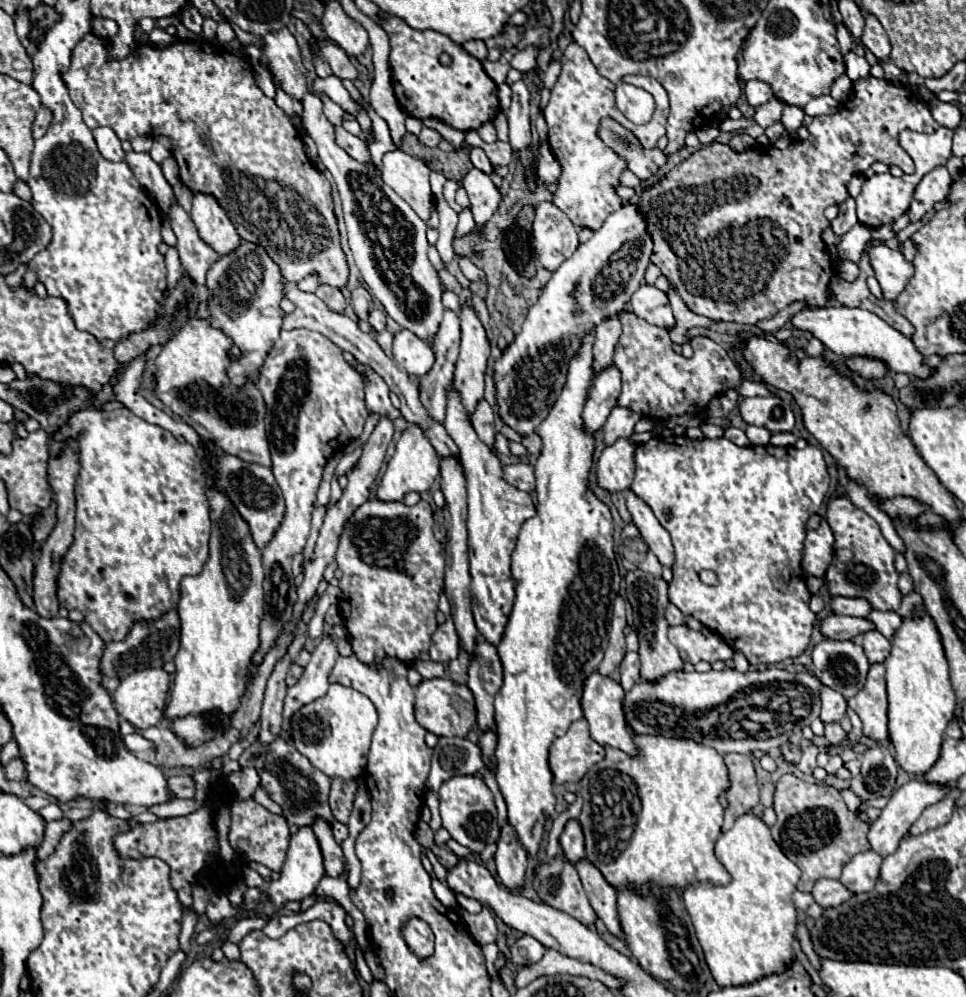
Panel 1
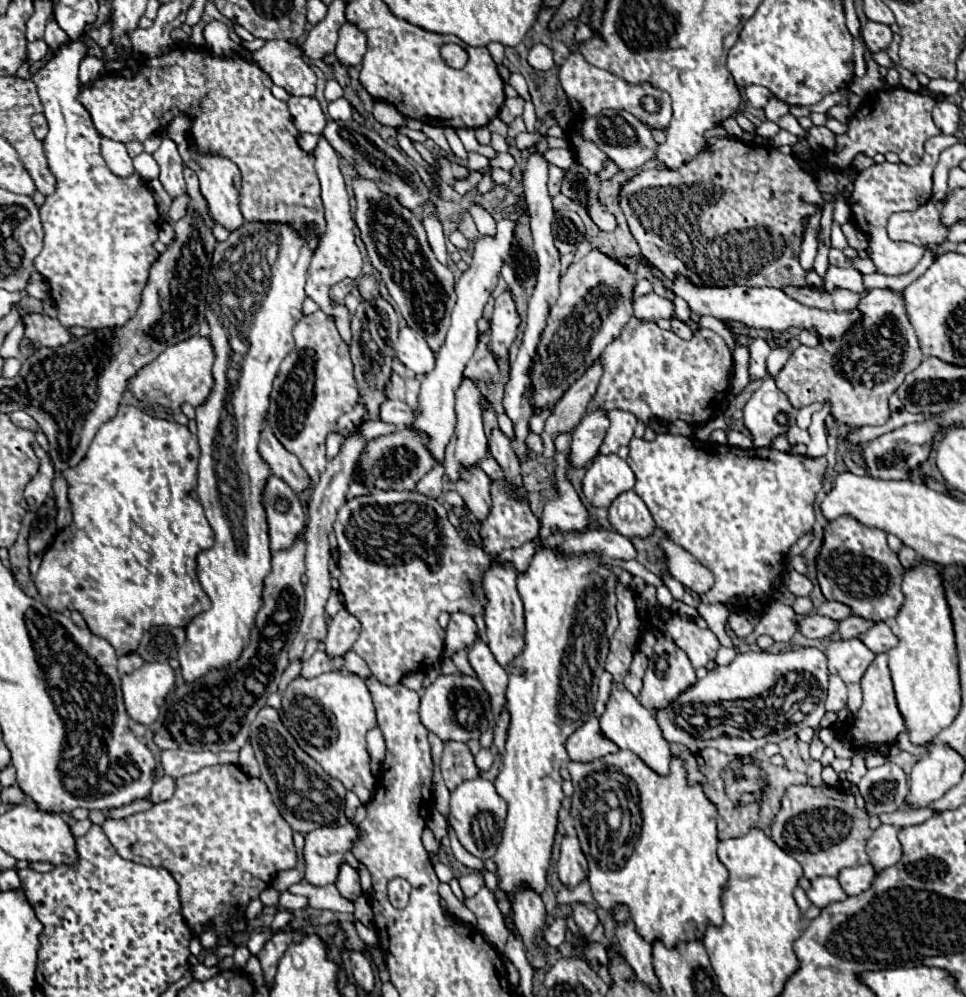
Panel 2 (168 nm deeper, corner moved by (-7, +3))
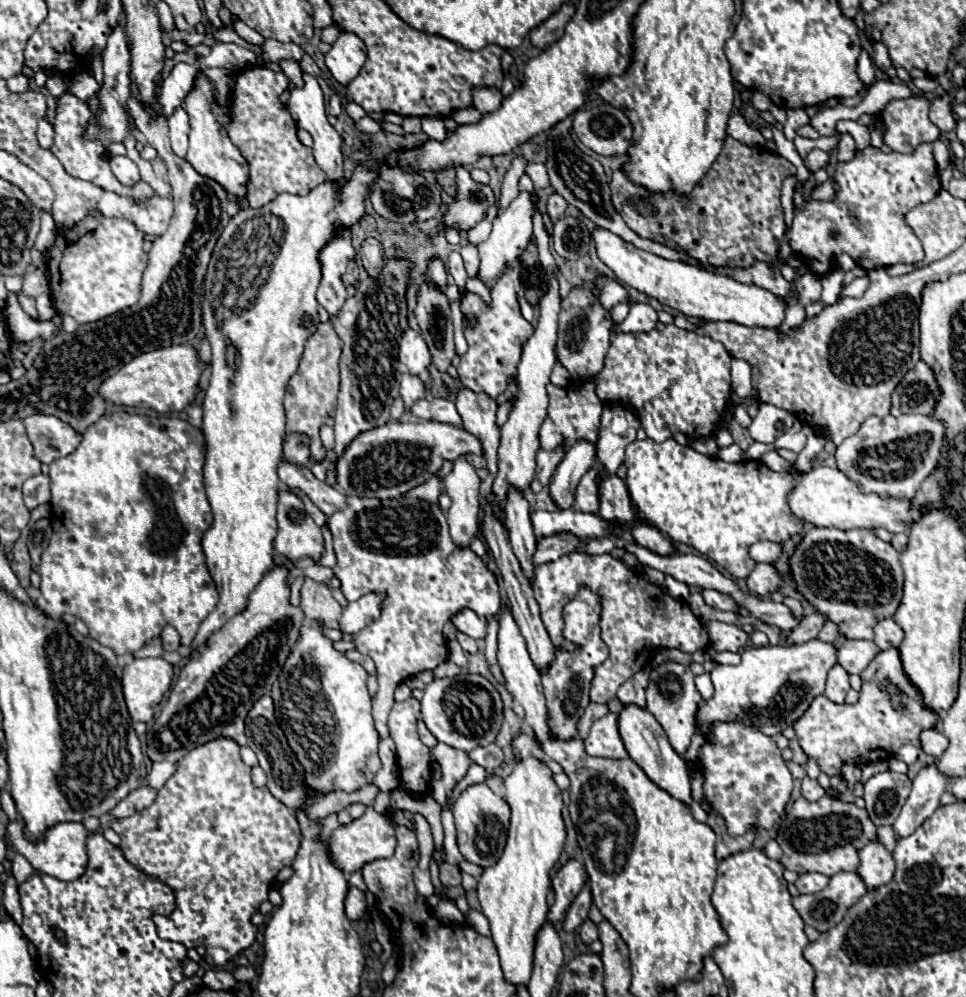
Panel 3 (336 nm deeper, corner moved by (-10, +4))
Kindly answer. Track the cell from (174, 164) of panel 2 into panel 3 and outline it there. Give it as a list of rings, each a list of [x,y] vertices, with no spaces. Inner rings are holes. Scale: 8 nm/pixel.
[[[178,106],[168,118],[168,130],[170,130],[170,142],[172,142],[172,150],[176,152],[176,156],[186,156],[186,148],[188,148],[188,114],[182,106]]]

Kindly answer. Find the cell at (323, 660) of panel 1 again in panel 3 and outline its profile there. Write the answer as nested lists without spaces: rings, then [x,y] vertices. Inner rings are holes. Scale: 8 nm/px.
[[[364,594],[364,598],[350,602],[342,612],[340,628],[344,632],[358,634],[364,626],[380,618],[380,602],[384,602],[384,594]]]

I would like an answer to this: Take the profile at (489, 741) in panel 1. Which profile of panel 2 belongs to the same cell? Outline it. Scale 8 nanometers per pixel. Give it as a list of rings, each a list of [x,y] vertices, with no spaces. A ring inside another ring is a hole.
[[[481,749],[477,755],[475,755],[475,763],[479,767],[479,771],[487,771],[493,763],[493,753],[491,749]]]

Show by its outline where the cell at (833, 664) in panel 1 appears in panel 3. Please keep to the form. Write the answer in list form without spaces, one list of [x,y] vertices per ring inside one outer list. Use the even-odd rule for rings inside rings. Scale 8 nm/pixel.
[[[844,640],[838,644],[838,664],[848,674],[860,674],[880,652],[872,640]]]

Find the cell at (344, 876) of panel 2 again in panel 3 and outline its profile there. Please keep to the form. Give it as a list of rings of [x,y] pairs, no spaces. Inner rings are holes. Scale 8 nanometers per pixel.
[[[350,886],[348,896],[346,896],[346,916],[350,920],[362,920],[364,912],[366,912],[364,892],[358,890],[358,888],[354,888],[354,886]]]

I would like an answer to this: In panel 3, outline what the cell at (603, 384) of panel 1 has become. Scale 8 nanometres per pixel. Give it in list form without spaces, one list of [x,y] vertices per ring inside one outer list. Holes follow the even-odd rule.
[[[576,442],[562,458],[556,468],[556,474],[550,482],[550,498],[562,510],[572,508],[574,504],[574,490],[578,480],[592,468],[596,460],[596,448],[590,442]]]

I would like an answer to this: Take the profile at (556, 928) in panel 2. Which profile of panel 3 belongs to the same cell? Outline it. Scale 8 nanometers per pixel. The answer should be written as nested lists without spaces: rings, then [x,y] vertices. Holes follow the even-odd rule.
[[[586,882],[586,884],[584,884],[584,888],[580,890],[580,894],[576,896],[576,900],[572,902],[572,906],[570,906],[568,914],[566,914],[566,920],[564,920],[564,924],[562,924],[562,926],[564,926],[564,930],[568,930],[568,932],[576,930],[576,928],[586,920],[590,906],[592,906],[592,896],[590,896],[588,882]]]

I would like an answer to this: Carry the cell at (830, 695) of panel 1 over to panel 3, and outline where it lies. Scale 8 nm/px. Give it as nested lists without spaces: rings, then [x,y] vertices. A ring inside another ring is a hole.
[[[836,664],[836,666],[828,672],[828,680],[826,680],[826,690],[824,690],[824,694],[826,694],[832,702],[842,704],[848,690],[850,690],[848,672],[846,672],[840,664]]]

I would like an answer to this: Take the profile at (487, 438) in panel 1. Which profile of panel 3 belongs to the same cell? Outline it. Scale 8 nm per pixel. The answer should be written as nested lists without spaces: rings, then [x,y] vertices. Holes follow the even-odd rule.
[[[512,490],[506,504],[506,526],[512,542],[512,552],[524,570],[528,582],[534,582],[534,566],[532,566],[532,550],[536,550],[536,538],[530,524],[530,506],[522,492]]]

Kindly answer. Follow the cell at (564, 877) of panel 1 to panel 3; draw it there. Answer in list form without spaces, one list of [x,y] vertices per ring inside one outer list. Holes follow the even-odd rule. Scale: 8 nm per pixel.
[[[586,920],[582,926],[580,926],[580,938],[586,946],[590,946],[594,940],[598,940],[598,928],[594,922]]]

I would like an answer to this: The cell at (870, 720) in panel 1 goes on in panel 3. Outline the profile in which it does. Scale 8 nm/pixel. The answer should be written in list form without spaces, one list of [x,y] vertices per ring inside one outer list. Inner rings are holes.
[[[888,648],[876,654],[876,658],[868,664],[868,668],[860,674],[862,676],[862,690],[860,690],[860,700],[856,704],[834,704],[826,696],[814,698],[812,706],[800,716],[800,722],[794,722],[794,732],[796,740],[800,742],[802,750],[808,754],[808,758],[816,760],[820,770],[828,776],[840,776],[842,778],[842,764],[868,764],[868,762],[878,762],[886,760],[896,754],[896,750],[904,744],[914,744],[916,748],[920,746],[920,732],[936,728],[940,714],[936,710],[928,710],[924,702],[920,702],[920,692],[912,682],[908,682],[908,676],[904,674],[902,662],[900,662],[900,652],[898,648]]]

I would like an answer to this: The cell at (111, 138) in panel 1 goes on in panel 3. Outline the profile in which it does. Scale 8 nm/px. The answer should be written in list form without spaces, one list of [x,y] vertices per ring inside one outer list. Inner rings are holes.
[[[128,156],[110,158],[110,168],[112,168],[114,176],[118,178],[118,182],[124,184],[124,186],[134,186],[140,180],[138,166]]]

